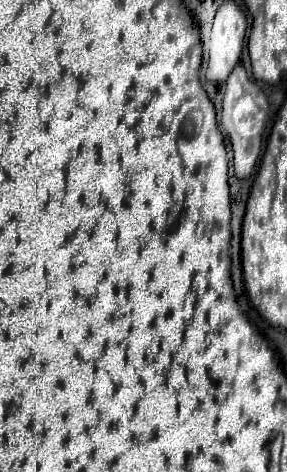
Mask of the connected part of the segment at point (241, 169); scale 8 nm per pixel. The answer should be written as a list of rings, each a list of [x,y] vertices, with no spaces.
[[[237,63],[233,73],[229,75],[227,87],[225,87],[223,111],[221,111],[221,129],[233,145],[233,165],[235,165],[235,175],[239,179],[249,177],[253,173],[259,157],[261,157],[261,149],[263,149],[263,137],[261,135],[265,131],[267,117],[269,117],[269,105],[267,105],[265,95],[257,89],[255,81],[251,81],[247,77],[245,67],[241,63]]]

